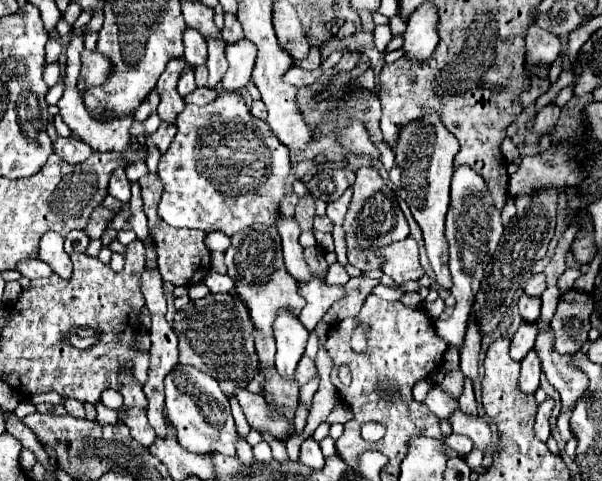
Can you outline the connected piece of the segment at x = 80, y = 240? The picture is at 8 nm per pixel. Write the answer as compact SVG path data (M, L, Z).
M72 230L72 232L66 236L66 240L64 240L64 250L66 250L68 254L84 252L86 246L88 246L88 242L90 242L90 238L88 238L82 230Z

